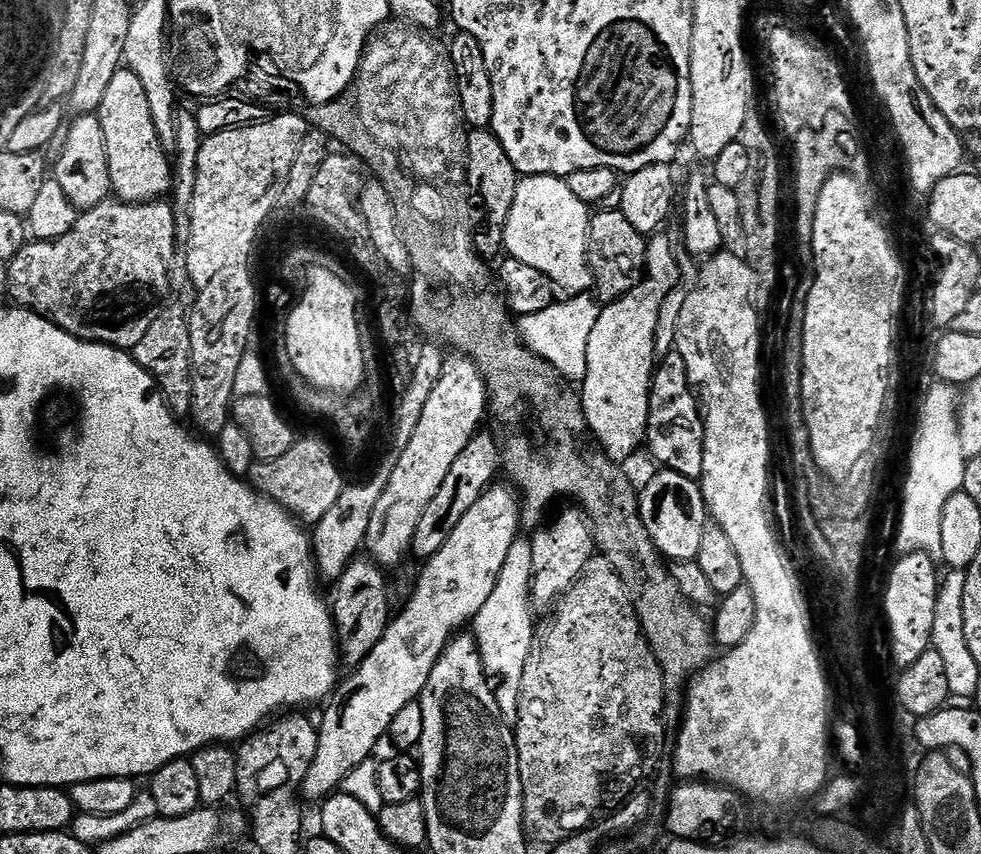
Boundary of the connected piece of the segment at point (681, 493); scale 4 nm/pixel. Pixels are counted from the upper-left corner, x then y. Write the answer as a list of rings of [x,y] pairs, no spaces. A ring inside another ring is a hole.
[[[661,467],[656,471],[660,472],[654,473],[638,492],[646,530],[661,557],[669,561],[695,561],[698,550],[702,550],[702,534],[710,527],[708,507],[700,485],[693,477],[672,472],[669,468]]]

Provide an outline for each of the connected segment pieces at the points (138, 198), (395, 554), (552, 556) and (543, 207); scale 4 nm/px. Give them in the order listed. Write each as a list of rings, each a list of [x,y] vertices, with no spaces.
[[[127,66],[119,68],[106,95],[102,97],[98,115],[103,133],[106,134],[106,158],[110,166],[112,192],[129,204],[147,204],[167,197],[164,195],[167,192],[169,195],[174,188],[174,164],[169,153],[160,145],[158,130],[154,130],[154,118],[150,114],[150,102],[146,102],[146,90],[142,90],[142,78],[138,78],[138,74],[134,74]]]
[[[452,354],[444,361],[444,369],[438,384],[430,393],[430,398],[426,401],[426,406],[422,409],[422,418],[418,421],[417,429],[414,430],[413,437],[410,438],[404,448],[399,449],[400,457],[394,460],[394,470],[390,474],[389,485],[374,507],[373,517],[370,519],[370,526],[366,541],[367,551],[373,560],[382,568],[391,570],[396,568],[404,560],[404,555],[409,555],[414,538],[414,530],[418,530],[418,522],[430,506],[430,498],[438,494],[438,489],[442,487],[442,482],[446,482],[446,474],[450,474],[450,466],[454,466],[454,461],[458,459],[458,454],[466,450],[466,446],[481,431],[484,420],[484,411],[490,408],[490,397],[488,394],[488,382],[480,372],[480,367],[471,356],[463,354]]]
[[[572,506],[553,524],[540,528],[530,536],[533,548],[533,574],[531,582],[531,599],[538,605],[551,605],[571,588],[582,574],[582,570],[591,562],[597,551],[594,529],[587,516],[579,507]]]
[[[525,176],[520,180],[518,190],[514,194],[514,206],[510,210],[510,218],[504,227],[503,251],[509,257],[525,263],[526,266],[538,270],[553,285],[561,288],[576,288],[579,284],[589,283],[588,267],[588,225],[590,223],[589,205],[583,204],[570,190],[567,179],[559,176]]]

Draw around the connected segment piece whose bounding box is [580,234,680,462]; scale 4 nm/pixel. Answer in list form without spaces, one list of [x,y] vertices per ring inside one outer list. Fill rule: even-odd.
[[[653,235],[647,241],[646,275],[642,282],[637,284],[633,292],[627,292],[619,300],[605,303],[601,307],[598,322],[594,322],[594,330],[590,330],[590,346],[586,348],[586,374],[582,381],[580,401],[584,404],[588,431],[605,454],[617,462],[624,462],[627,456],[634,455],[642,448],[648,435],[648,399],[652,389],[654,365],[658,360],[655,330],[664,299],[677,287],[676,279],[680,276],[676,269],[676,248],[670,237],[662,235]]]

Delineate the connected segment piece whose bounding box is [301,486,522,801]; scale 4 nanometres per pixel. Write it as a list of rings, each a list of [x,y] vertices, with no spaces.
[[[489,487],[466,510],[462,522],[454,526],[454,534],[446,538],[446,546],[423,565],[408,605],[391,617],[378,646],[351,673],[352,678],[343,679],[332,694],[318,726],[318,751],[301,785],[303,797],[319,801],[331,795],[350,770],[373,755],[372,750],[389,733],[398,712],[424,692],[444,647],[464,623],[475,619],[493,593],[511,544],[518,538],[522,509],[510,489],[496,487]]]

